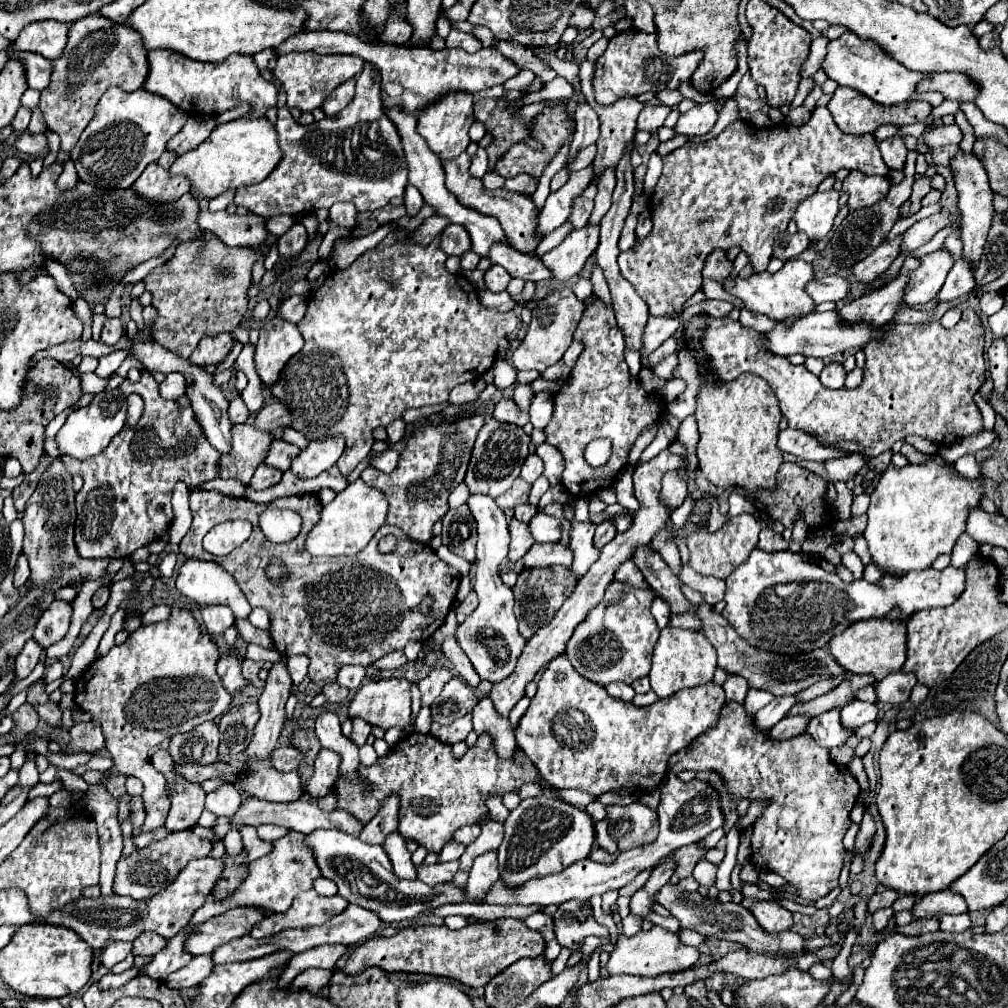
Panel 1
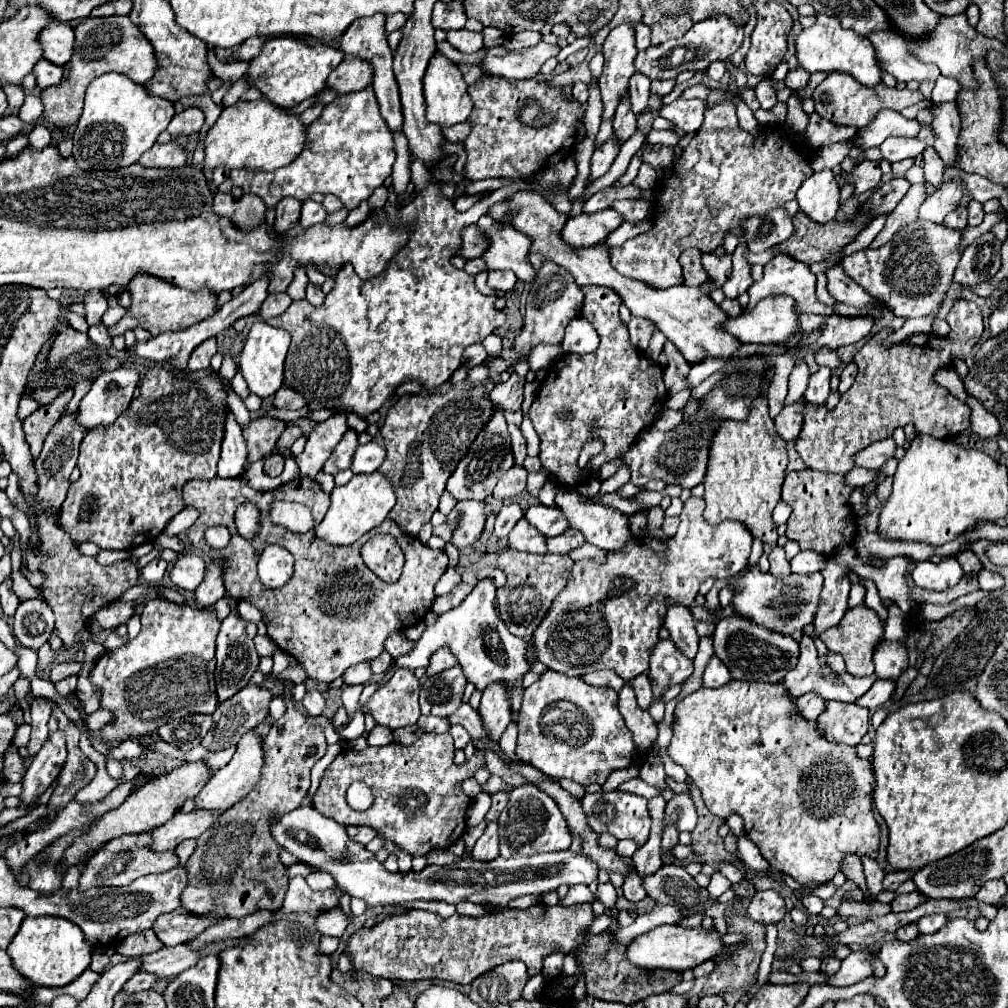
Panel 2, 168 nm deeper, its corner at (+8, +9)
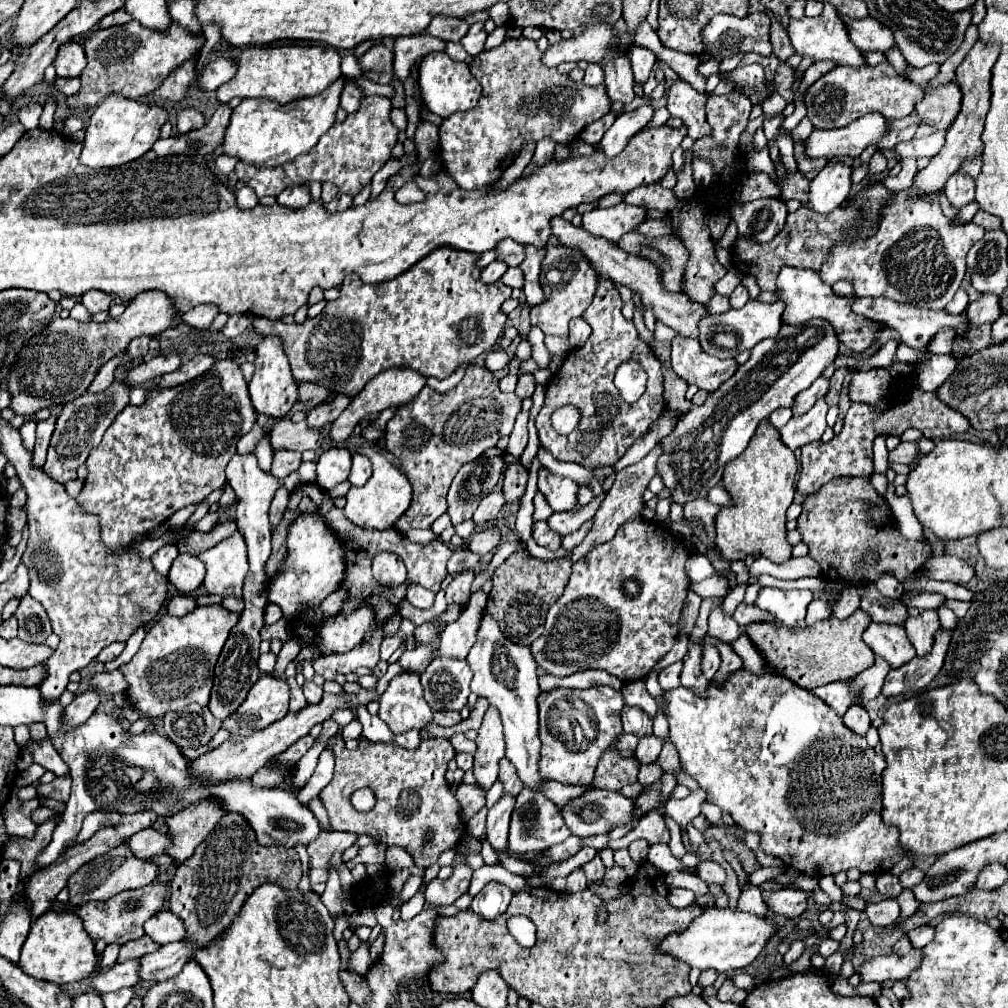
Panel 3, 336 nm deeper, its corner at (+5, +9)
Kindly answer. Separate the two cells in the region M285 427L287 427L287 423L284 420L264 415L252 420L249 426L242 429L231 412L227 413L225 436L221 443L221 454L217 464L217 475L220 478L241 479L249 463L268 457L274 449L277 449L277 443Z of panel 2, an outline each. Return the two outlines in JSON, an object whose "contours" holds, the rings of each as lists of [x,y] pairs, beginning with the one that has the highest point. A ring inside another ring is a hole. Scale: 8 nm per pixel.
{"contours":[[[[229,412],[225,418],[225,436],[221,443],[217,475],[220,478],[241,479],[247,466],[249,466],[248,448],[243,429]]],[[[264,415],[252,420],[249,426],[243,428],[248,448],[248,462],[257,462],[271,455],[271,452],[277,449],[277,443],[285,427],[287,423],[284,420]]]]}

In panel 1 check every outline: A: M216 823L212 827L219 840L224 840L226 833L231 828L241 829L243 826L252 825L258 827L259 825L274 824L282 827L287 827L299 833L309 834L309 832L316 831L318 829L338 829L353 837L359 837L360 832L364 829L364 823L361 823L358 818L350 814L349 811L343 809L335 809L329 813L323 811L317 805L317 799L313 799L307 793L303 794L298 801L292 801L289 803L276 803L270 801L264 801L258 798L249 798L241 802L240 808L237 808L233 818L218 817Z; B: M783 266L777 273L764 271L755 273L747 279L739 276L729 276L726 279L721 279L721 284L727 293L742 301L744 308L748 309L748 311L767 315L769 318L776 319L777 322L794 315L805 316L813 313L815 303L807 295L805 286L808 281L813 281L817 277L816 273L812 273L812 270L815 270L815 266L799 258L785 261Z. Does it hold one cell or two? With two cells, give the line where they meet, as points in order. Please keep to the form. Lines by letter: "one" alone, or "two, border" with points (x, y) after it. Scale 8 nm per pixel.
A: one
B: one

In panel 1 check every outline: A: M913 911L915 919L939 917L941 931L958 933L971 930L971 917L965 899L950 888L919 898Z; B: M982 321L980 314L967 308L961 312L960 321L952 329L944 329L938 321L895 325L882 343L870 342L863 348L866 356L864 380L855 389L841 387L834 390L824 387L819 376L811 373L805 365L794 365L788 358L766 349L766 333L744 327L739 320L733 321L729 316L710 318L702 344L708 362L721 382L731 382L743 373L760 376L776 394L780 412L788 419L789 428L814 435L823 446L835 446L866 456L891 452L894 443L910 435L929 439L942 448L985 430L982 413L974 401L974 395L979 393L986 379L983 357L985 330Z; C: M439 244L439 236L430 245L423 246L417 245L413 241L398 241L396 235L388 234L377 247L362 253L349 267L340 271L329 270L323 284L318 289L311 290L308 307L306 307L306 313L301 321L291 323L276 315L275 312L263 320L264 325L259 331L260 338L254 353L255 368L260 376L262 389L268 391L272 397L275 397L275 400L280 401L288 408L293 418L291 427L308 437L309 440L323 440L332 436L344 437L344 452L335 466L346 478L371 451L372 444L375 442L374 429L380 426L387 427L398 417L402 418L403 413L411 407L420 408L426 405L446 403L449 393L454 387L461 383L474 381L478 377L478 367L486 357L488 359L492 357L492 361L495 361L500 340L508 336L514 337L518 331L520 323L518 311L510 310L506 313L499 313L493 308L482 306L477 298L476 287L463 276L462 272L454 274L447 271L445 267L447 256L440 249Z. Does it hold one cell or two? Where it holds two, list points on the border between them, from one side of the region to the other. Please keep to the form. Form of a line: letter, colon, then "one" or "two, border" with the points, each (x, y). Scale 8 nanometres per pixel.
A: two, border (967, 912), (960, 912), (958, 914), (946, 913), (939, 917)
B: one
C: two, border (297, 323), (297, 329), (303, 339), (301, 348), (285, 363), (271, 385), (262, 384)

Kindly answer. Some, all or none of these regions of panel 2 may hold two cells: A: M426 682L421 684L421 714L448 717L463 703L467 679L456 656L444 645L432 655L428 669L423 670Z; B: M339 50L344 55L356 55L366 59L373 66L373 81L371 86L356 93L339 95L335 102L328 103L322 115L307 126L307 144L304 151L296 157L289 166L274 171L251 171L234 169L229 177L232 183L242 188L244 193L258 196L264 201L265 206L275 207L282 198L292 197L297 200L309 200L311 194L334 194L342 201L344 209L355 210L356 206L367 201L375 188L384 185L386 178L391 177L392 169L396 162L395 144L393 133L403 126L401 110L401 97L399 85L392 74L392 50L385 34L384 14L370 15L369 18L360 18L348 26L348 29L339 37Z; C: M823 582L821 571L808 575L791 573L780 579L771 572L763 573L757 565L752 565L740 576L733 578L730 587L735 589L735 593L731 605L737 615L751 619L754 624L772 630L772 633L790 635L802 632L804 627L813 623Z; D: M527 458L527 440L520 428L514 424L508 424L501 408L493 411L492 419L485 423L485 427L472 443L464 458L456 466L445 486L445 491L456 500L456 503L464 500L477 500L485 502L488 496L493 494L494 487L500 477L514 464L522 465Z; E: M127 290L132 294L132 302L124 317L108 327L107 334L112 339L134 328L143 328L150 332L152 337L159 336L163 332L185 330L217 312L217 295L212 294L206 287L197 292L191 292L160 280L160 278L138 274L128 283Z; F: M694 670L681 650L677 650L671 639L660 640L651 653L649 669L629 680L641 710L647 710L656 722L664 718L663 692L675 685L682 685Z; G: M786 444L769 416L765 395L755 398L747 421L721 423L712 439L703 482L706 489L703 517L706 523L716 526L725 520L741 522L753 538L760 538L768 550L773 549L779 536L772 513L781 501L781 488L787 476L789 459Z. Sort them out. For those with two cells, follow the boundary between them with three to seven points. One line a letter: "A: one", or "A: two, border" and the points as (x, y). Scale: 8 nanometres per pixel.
A: two, border (458, 665), (447, 667), (437, 673), (426, 676)
B: two, border (371, 86), (380, 115), (392, 133)
C: one
D: two, border (509, 424), (507, 426), (507, 434), (515, 463)
E: one
F: two, border (647, 673), (652, 691), (649, 710)
G: one

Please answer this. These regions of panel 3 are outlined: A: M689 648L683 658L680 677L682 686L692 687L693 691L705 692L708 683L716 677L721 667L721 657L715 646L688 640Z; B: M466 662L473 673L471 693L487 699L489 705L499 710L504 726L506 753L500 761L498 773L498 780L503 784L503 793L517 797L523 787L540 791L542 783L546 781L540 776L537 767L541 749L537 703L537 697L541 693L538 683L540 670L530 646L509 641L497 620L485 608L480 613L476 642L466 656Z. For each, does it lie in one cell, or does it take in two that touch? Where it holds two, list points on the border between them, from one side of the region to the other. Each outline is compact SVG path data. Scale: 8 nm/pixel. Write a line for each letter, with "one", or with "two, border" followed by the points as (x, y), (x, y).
A: two, border (704, 644), (702, 646), (701, 672), (709, 681)
B: two, border (505, 757), (514, 767), (524, 786)

